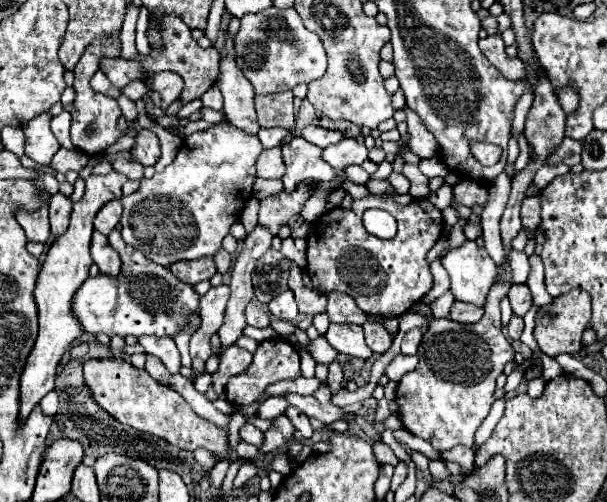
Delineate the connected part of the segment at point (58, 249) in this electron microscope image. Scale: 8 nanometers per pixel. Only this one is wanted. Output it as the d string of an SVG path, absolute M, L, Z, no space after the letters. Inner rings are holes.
M112 172L108 176L90 176L86 178L86 192L82 200L74 202L72 214L70 214L70 226L68 230L54 240L50 246L46 260L42 264L38 284L34 290L34 300L38 308L38 338L36 344L26 360L24 374L20 378L20 416L26 418L30 410L54 388L54 378L56 378L56 368L66 352L66 348L84 334L82 324L76 320L72 312L72 302L78 292L78 288L84 284L88 278L88 268L92 264L90 258L90 236L94 232L94 216L96 212L110 200L122 196L122 184L126 182L126 176Z

